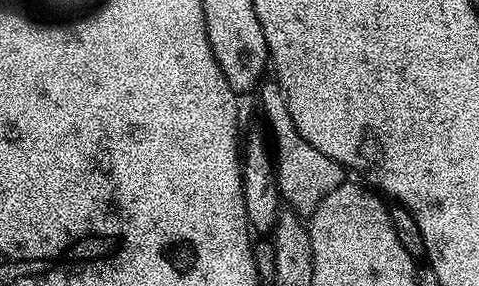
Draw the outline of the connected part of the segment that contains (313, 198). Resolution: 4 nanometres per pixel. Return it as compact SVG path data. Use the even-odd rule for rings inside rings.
M266 80L257 87L258 106L262 109L262 118L270 129L269 141L272 143L272 157L274 160L274 175L278 181L278 192L283 203L286 202L291 211L299 216L309 216L314 209L344 180L344 171L336 160L324 156L300 136L296 124L292 124L292 116L288 116L288 104L284 100L284 92L277 81Z

